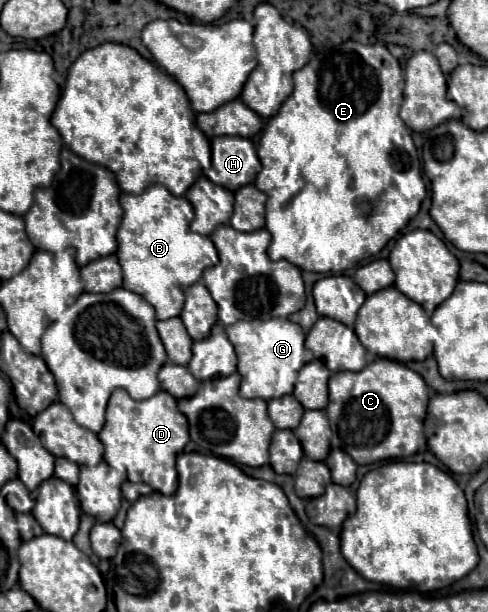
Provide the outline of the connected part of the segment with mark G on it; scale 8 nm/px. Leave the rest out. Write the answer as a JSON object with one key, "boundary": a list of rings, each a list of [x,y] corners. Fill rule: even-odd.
{"boundary":[[[268,319],[268,321],[238,321],[224,327],[226,337],[238,355],[238,373],[242,375],[240,395],[246,399],[276,399],[294,391],[298,371],[314,359],[304,347],[304,331],[298,323],[288,319]]]}

